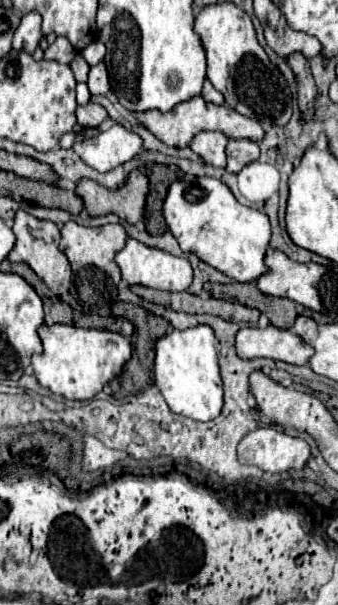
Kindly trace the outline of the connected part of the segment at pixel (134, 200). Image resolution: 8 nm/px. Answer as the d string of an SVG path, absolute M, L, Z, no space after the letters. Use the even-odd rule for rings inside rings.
M133 169L125 183L119 189L107 189L97 181L81 179L77 181L75 193L83 199L85 211L89 215L105 215L115 213L129 223L137 223L143 217L145 197L147 197L147 175L139 169Z

